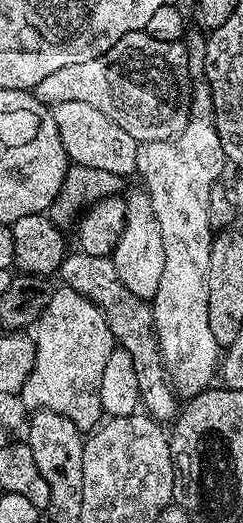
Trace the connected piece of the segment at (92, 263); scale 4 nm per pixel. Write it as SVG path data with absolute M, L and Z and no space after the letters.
M81 251L67 252L66 258L62 260L61 277L61 284L65 288L84 295L89 301L96 303L96 307L102 309L117 348L132 355L140 405L146 416L159 423L173 422L180 412L180 398L174 391L174 385L164 367L164 359L160 355L151 302L145 297L132 295L132 291L128 291L128 287L120 283L120 275L116 275L116 267L110 257L88 255Z

